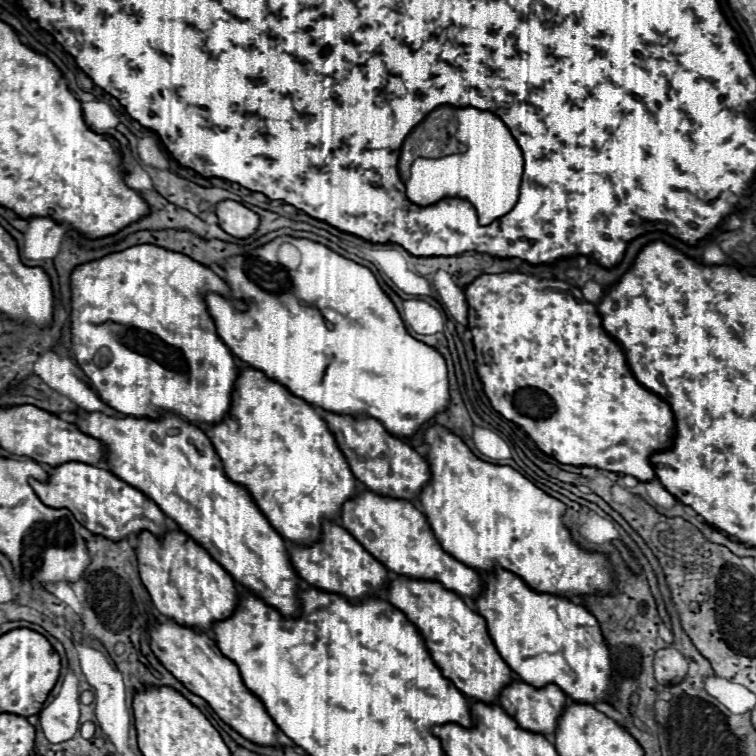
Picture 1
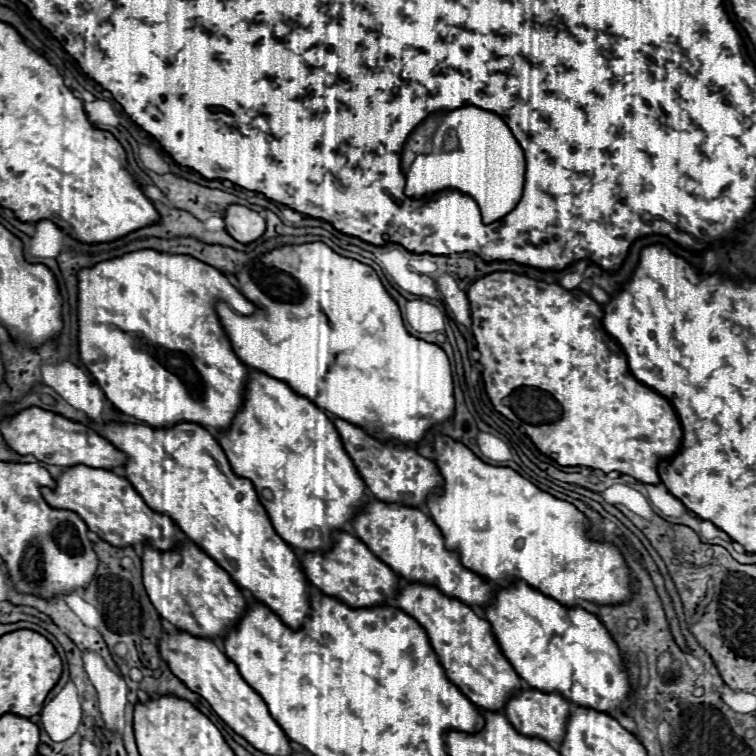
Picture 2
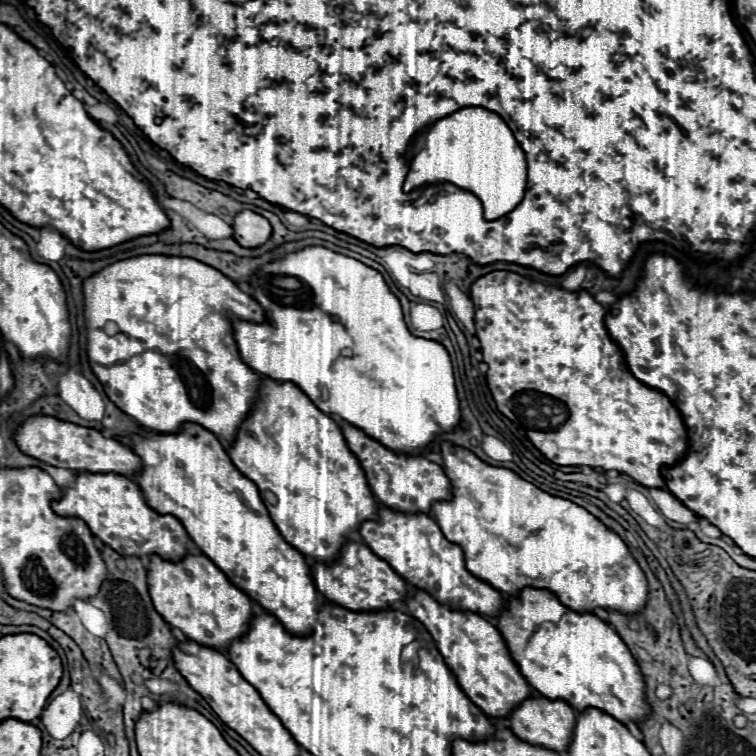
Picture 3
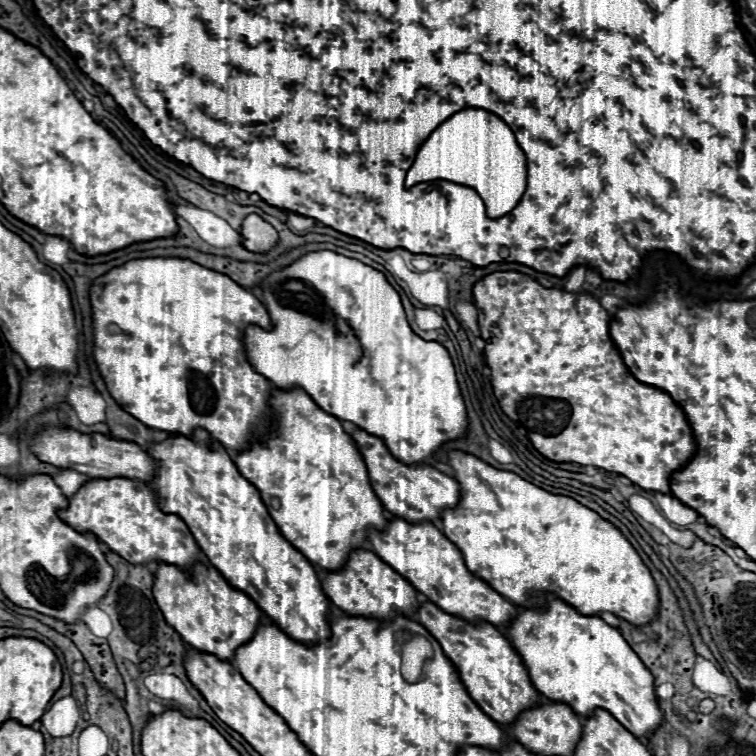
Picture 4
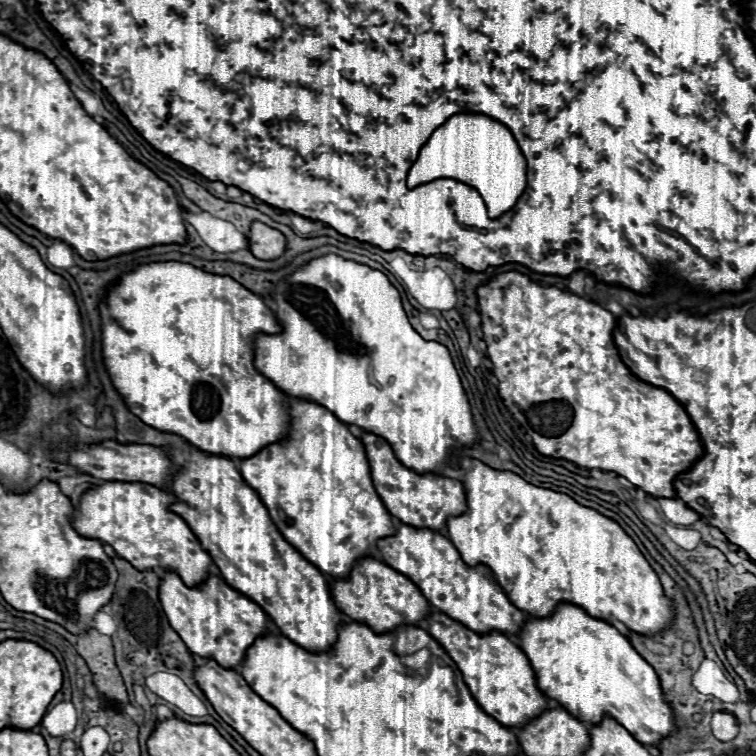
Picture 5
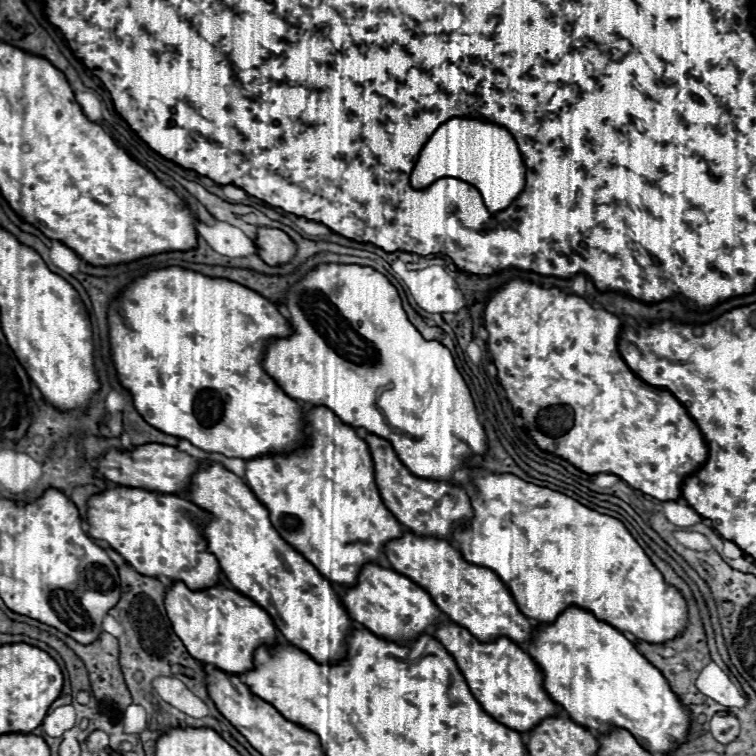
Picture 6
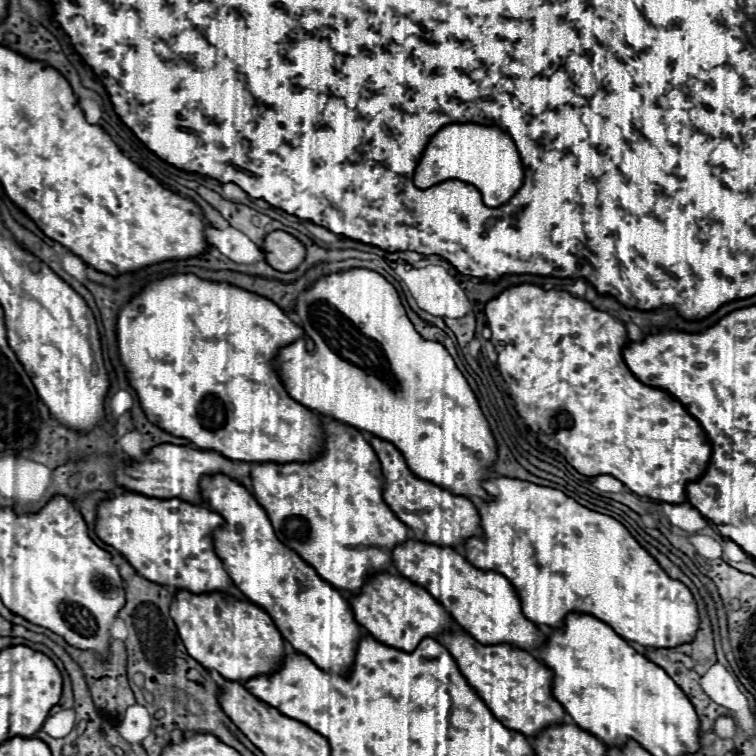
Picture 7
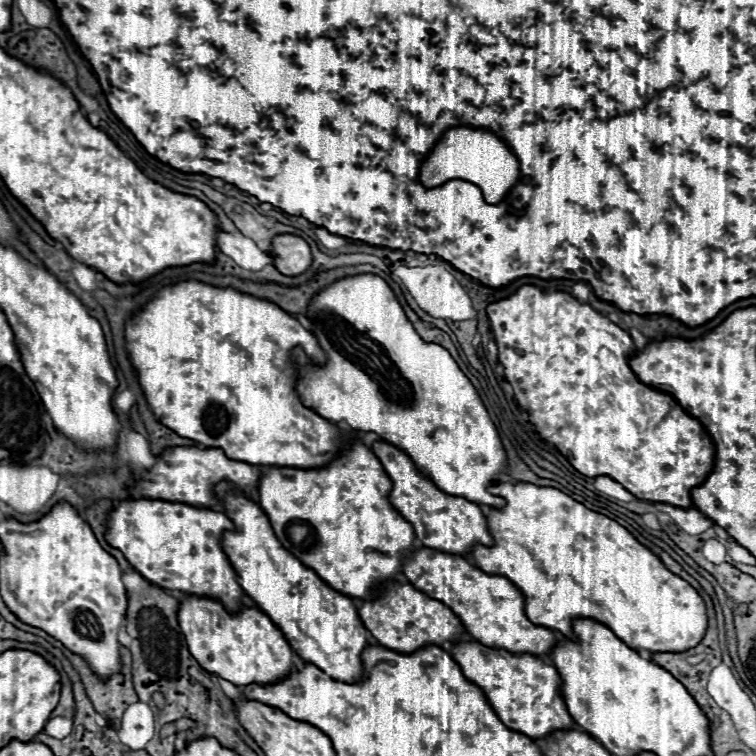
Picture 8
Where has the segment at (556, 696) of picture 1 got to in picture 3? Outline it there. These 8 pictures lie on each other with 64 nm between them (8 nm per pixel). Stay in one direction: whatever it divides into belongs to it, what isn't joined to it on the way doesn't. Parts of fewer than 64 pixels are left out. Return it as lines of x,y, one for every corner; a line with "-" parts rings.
528,698
524,700
514,712
508,716
510,730
524,742
532,746
540,746
558,754
564,754
566,748
570,746
572,734
574,734
574,724
576,724
576,714
572,706
568,706
562,700
550,700
550,698

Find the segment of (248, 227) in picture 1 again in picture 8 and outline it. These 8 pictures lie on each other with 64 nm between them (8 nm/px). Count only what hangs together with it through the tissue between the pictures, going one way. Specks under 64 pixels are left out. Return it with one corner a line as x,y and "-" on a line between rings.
280,234
272,240
272,258
274,266
286,276
300,276
312,266
308,242
292,234

